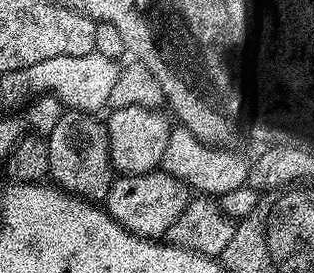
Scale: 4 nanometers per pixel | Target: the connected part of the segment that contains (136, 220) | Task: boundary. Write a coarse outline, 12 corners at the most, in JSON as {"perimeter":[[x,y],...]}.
{"perimeter":[[162,168],[119,174],[105,209],[129,233],[159,240],[192,197]]}

